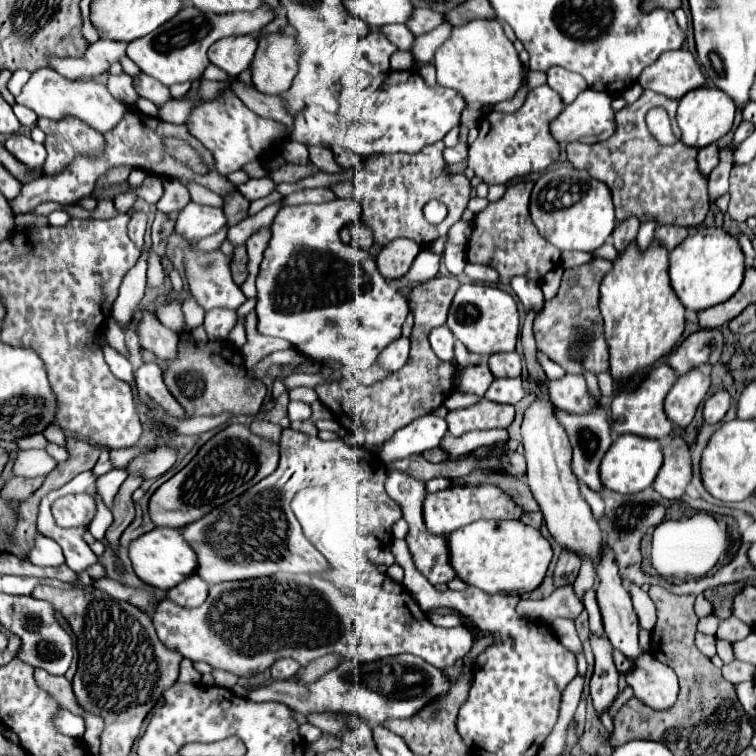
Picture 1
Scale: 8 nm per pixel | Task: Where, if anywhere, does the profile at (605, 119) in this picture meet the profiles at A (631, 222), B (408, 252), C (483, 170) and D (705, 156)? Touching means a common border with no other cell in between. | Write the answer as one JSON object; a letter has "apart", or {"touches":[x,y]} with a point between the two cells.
{"A":"apart","B":"apart","C":{"touches":[549,125]},"D":"apart"}

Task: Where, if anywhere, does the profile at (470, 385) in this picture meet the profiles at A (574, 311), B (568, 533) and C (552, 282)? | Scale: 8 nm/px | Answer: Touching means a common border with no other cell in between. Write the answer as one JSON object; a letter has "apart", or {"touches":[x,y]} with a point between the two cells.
{"A":"apart","B":"apart","C":"apart"}

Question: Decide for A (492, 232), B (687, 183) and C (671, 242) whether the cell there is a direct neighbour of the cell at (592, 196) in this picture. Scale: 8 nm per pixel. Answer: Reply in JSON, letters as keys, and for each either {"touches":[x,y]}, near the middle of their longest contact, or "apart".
{"A":{"touches":[534,223]},"B":{"touches":[601,181]},"C":"apart"}

